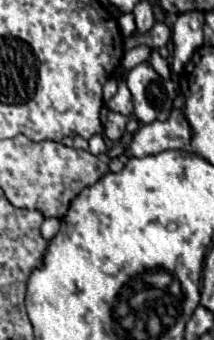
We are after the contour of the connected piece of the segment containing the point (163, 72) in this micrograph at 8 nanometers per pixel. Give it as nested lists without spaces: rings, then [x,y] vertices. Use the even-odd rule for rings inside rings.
[[[152,50],[150,52],[150,60],[148,60],[150,64],[152,64],[152,68],[162,76],[162,78],[170,78],[170,70],[168,70],[168,62],[156,52],[156,50]]]

